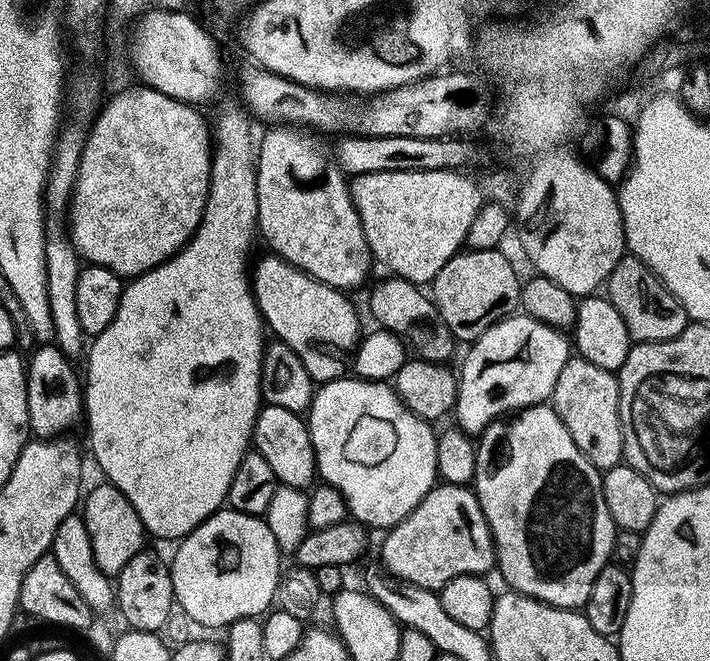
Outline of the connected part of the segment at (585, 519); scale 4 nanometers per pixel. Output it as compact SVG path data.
M551 403L535 404L529 408L521 408L519 412L511 413L489 424L483 432L479 433L476 450L476 474L474 479L474 491L482 510L486 514L486 520L492 530L492 541L496 543L496 564L498 572L504 575L504 580L509 589L521 592L523 596L529 596L535 600L541 600L555 608L583 609L584 603L590 598L590 589L594 587L594 578L612 560L612 547L618 531L614 521L610 518L610 510L606 510L606 498L602 498L602 472L588 461L586 454L574 446L574 438L570 438L570 430L558 418L558 414L552 409Z

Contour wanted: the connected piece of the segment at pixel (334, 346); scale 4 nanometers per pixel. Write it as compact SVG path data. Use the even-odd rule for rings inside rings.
M267 255L260 261L257 259L250 272L252 292L256 295L256 304L260 307L260 315L264 317L267 331L275 339L290 346L290 350L294 350L298 358L302 358L302 366L306 366L306 374L310 374L310 378L317 385L341 379L347 373L344 371L349 371L356 345L362 339L360 316L356 313L355 306L344 297L347 295L341 289L331 288L326 282L306 274L301 268L295 268L281 256Z

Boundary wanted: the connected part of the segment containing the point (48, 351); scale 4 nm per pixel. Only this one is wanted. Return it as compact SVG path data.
M44 342L30 352L26 362L26 402L28 403L28 426L33 437L54 440L71 433L76 423L85 415L82 380L72 369L73 361L55 343Z

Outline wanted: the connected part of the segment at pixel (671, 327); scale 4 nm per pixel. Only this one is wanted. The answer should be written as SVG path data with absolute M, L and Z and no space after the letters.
M625 254L618 266L614 266L606 281L606 295L608 301L618 310L618 314L622 314L626 330L630 330L633 341L649 344L678 338L678 334L682 334L682 330L690 323L682 302L678 302L675 294L631 254Z

